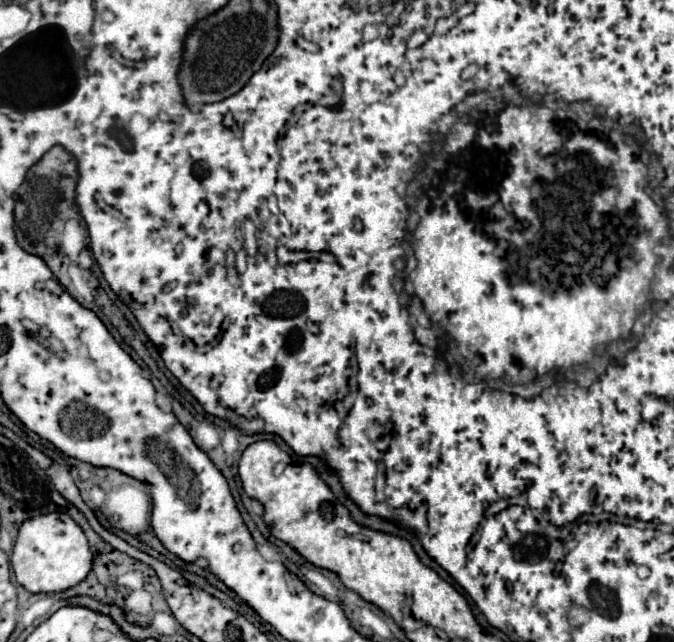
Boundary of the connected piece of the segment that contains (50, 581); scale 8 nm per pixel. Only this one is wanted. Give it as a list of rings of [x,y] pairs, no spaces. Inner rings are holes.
[[[54,512],[48,516],[36,516],[32,520],[26,520],[20,526],[10,562],[18,584],[22,584],[28,592],[54,594],[80,584],[92,570],[92,558],[94,556],[80,526],[70,516]]]

